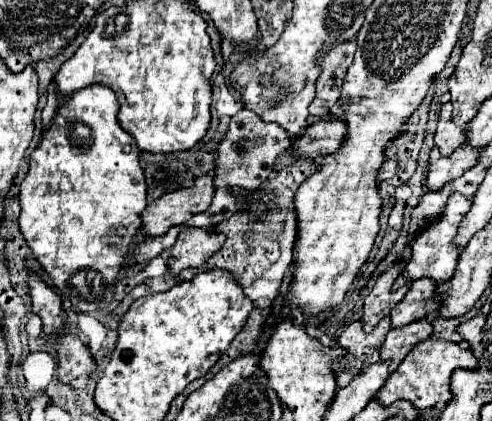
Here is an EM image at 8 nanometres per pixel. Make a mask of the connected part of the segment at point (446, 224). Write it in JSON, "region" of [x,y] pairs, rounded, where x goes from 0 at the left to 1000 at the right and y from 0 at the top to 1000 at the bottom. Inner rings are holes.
{"region":[[[921,461],[909,480],[909,494],[900,504],[900,513],[892,518],[892,527],[884,532],[872,532],[843,570],[839,580],[839,608],[835,618],[823,627],[823,641],[819,641],[819,656],[827,660],[827,670],[839,670],[848,660],[876,660],[880,670],[888,675],[900,675],[900,670],[913,670],[921,646],[925,646],[925,632],[929,632],[929,613],[933,613],[933,599],[921,580],[921,565],[933,546],[933,532],[941,523],[941,513],[953,504],[957,494],[957,475],[941,470],[937,461]]]}

